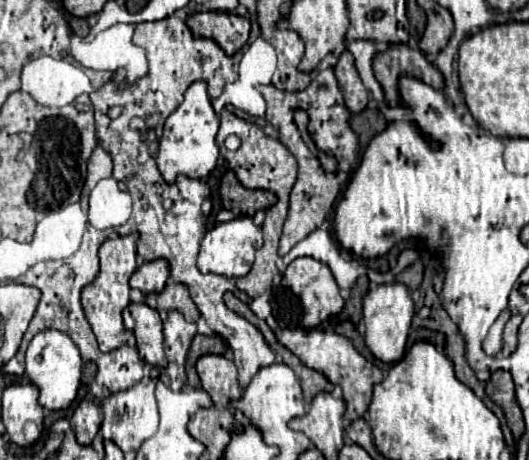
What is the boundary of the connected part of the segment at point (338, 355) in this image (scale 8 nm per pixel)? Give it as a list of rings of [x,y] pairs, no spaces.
[[[278,329],[276,337],[282,345],[286,345],[304,365],[308,365],[310,369],[316,369],[320,373],[324,373],[332,383],[340,385],[344,391],[344,401],[346,401],[346,419],[354,421],[358,417],[364,417],[364,413],[368,411],[370,405],[370,397],[372,397],[372,389],[378,381],[382,381],[382,371],[372,365],[370,361],[366,361],[352,345],[352,341],[344,335],[338,333],[324,333],[318,329]]]

